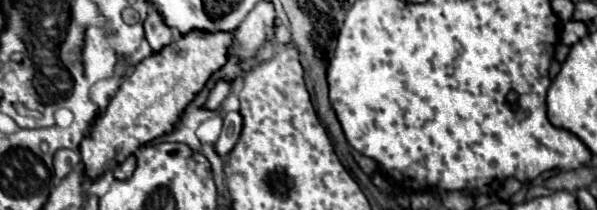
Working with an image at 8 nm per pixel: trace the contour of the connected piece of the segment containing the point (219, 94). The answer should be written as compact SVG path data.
M218 80L216 86L208 94L208 100L206 100L204 108L212 110L212 112L220 110L222 104L224 104L224 100L232 94L232 90L234 90L234 82L232 80Z

